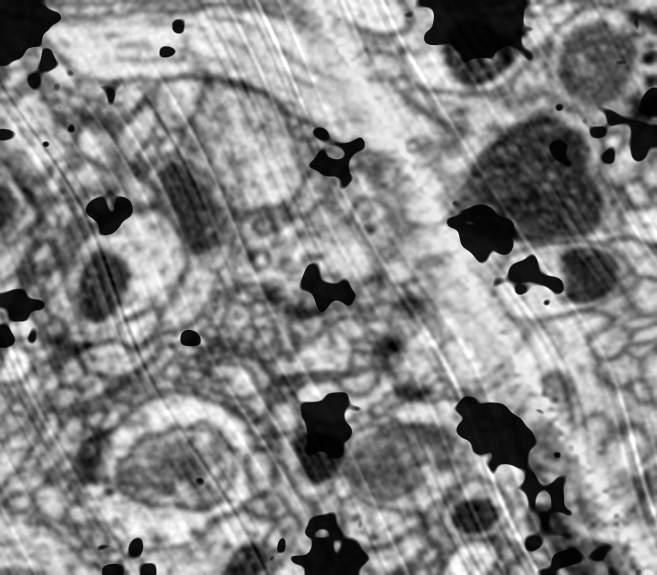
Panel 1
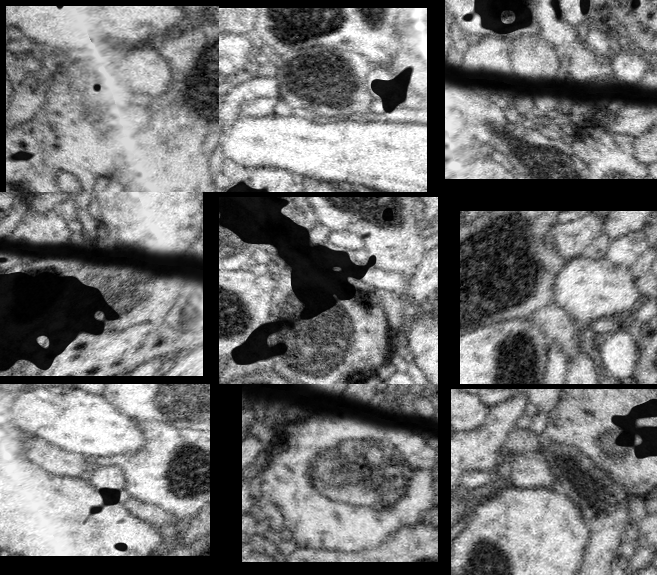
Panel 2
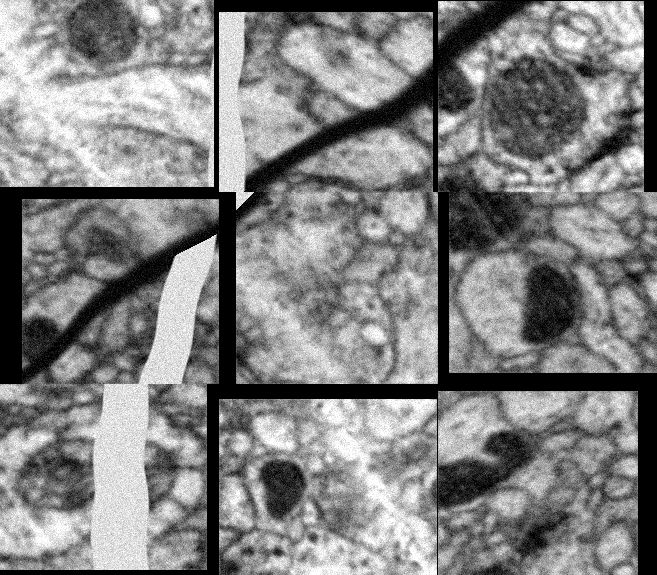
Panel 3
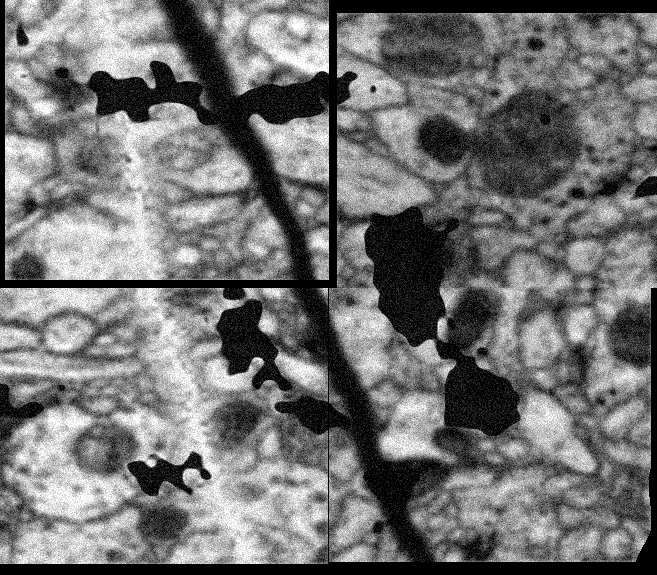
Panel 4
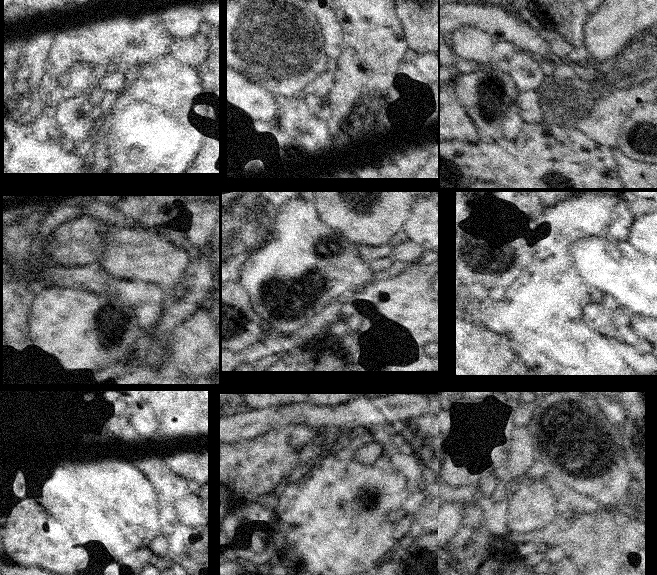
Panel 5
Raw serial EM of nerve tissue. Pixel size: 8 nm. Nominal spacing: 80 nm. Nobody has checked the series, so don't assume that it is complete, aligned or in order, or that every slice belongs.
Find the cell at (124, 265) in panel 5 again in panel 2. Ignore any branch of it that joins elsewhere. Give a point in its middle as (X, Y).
(596, 293)

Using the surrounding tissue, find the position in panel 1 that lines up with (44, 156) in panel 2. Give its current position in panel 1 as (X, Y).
(307, 253)

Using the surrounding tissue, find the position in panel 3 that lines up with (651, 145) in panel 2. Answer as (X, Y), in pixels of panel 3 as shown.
(608, 557)

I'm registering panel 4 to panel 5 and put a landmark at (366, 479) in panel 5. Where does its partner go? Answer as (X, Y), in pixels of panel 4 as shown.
(103, 430)

